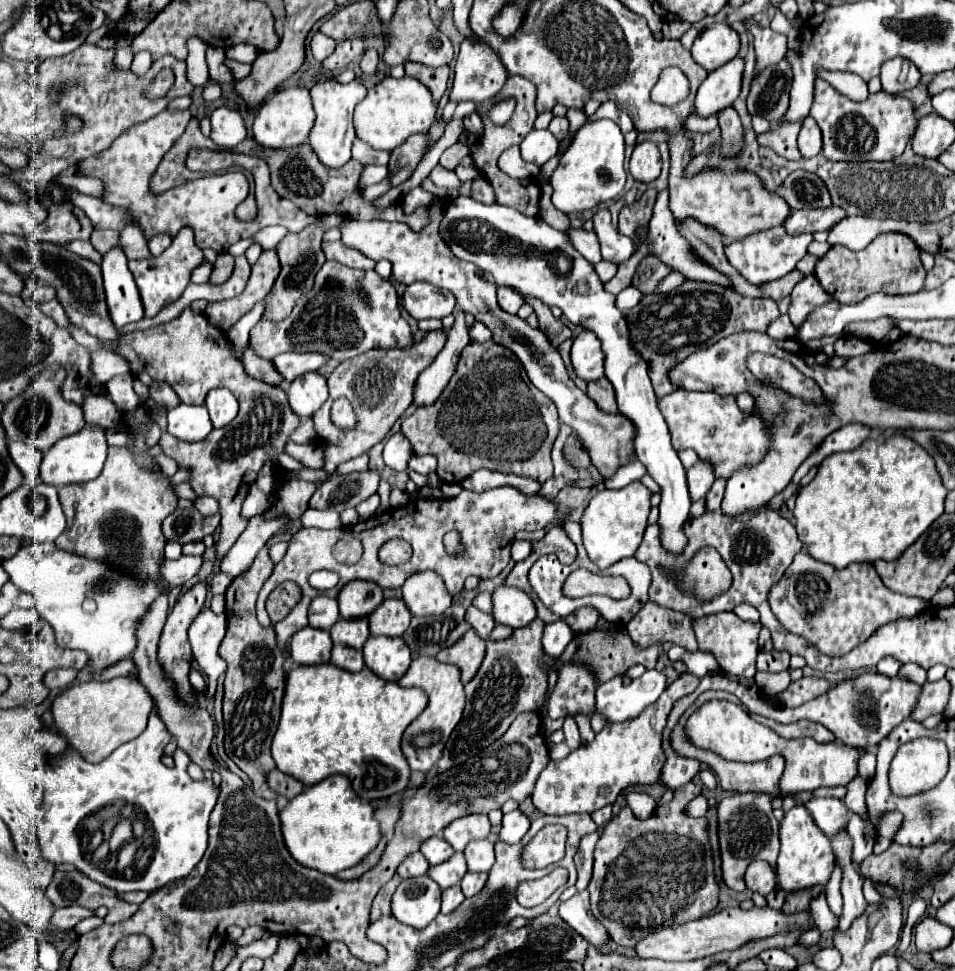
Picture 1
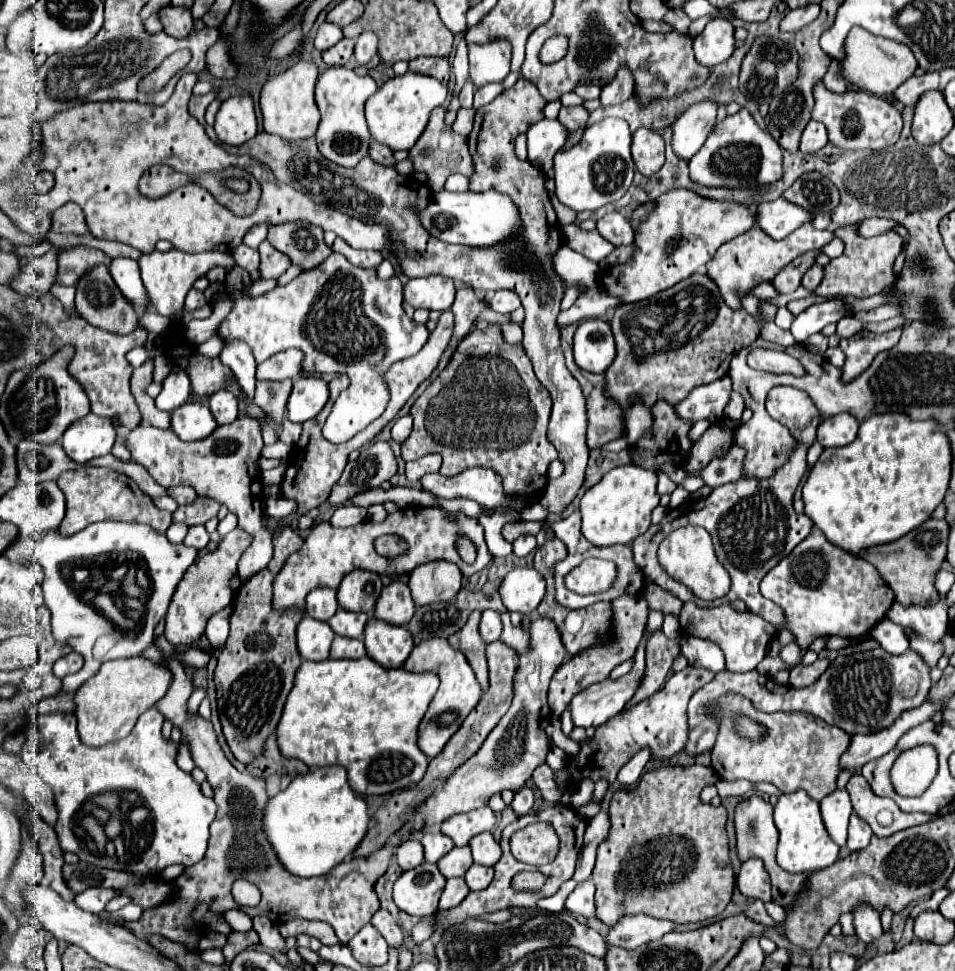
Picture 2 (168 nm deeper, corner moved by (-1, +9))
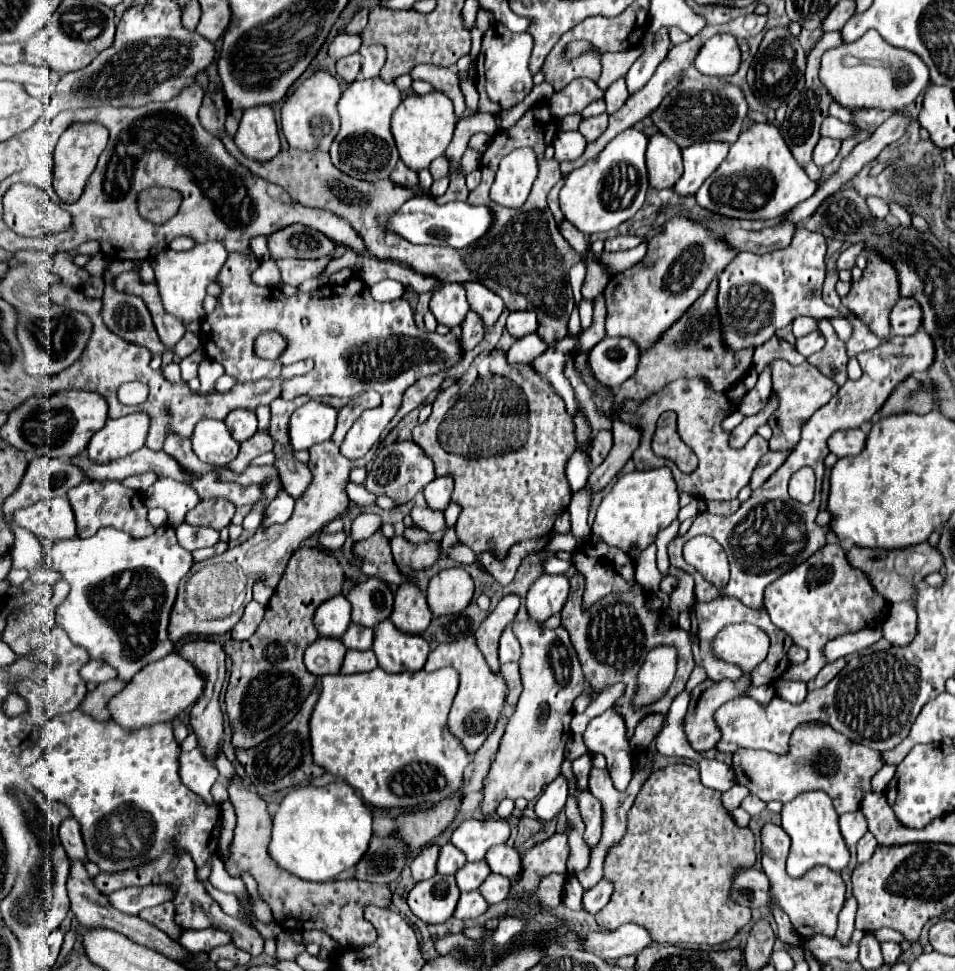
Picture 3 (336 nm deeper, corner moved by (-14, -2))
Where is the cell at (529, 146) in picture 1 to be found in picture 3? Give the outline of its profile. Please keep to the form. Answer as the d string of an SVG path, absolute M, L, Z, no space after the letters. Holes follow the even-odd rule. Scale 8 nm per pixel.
M574 130L574 132L558 132L554 142L552 142L552 146L556 150L554 158L558 162L576 160L576 158L580 158L584 154L586 140L584 140L584 136L578 130Z

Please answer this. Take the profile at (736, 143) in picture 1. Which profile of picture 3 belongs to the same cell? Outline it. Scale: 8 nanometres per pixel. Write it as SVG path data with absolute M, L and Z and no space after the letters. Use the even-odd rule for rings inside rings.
M752 124L740 132L738 140L730 146L726 160L714 170L704 186L696 192L696 202L716 214L730 218L776 218L796 204L808 200L816 192L816 182L806 176L800 164L794 160L780 130L770 124Z

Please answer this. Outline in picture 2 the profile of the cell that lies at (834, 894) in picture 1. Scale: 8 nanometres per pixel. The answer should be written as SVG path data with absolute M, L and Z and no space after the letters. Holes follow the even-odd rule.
M837 789L835 793L827 795L821 801L821 815L825 821L825 827L831 835L831 839L843 847L847 843L847 827L849 827L849 817L853 813L849 793L845 789Z

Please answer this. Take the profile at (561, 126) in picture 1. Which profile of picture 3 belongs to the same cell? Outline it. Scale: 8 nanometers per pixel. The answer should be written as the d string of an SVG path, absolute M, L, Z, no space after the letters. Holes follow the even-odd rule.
M604 112L604 114L600 114L600 116L582 120L578 132L580 132L588 142L592 142L592 140L596 140L596 138L606 130L606 126L608 126L608 114Z

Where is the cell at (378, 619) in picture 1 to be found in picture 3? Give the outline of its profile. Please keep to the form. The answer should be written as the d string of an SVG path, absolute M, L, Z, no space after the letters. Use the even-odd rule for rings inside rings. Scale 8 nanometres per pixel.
M402 584L394 598L394 610L390 620L404 634L422 634L430 624L432 612L426 604L426 596L414 584Z

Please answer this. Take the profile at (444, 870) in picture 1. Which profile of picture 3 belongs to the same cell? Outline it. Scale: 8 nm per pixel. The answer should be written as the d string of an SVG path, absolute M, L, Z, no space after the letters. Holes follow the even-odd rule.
M480 860L480 862L468 862L464 868L460 868L456 872L456 884L462 892L468 892L468 890L476 890L484 880L486 876L490 874L490 868L486 864L486 860Z

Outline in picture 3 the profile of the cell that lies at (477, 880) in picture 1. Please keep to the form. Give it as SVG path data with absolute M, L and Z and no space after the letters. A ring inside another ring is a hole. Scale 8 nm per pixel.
M490 874L486 878L486 882L478 888L480 894L484 896L484 900L488 904L498 904L502 902L506 896L508 896L508 890L510 890L510 880L504 878L504 876L496 876L496 874Z

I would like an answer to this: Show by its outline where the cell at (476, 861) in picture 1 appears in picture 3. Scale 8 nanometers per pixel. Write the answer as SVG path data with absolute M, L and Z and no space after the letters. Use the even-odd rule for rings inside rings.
M506 844L492 846L486 854L486 862L494 874L514 878L520 872L520 854L516 848L510 848Z

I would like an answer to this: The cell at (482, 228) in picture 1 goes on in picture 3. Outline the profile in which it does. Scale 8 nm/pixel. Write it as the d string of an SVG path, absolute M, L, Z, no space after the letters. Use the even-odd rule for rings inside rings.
M422 196L404 202L402 208L390 218L388 228L412 244L436 244L436 246L450 246L460 250L480 240L484 234L488 234L492 224L494 224L494 216L488 206L474 206L468 202L448 202L440 206L434 200Z

